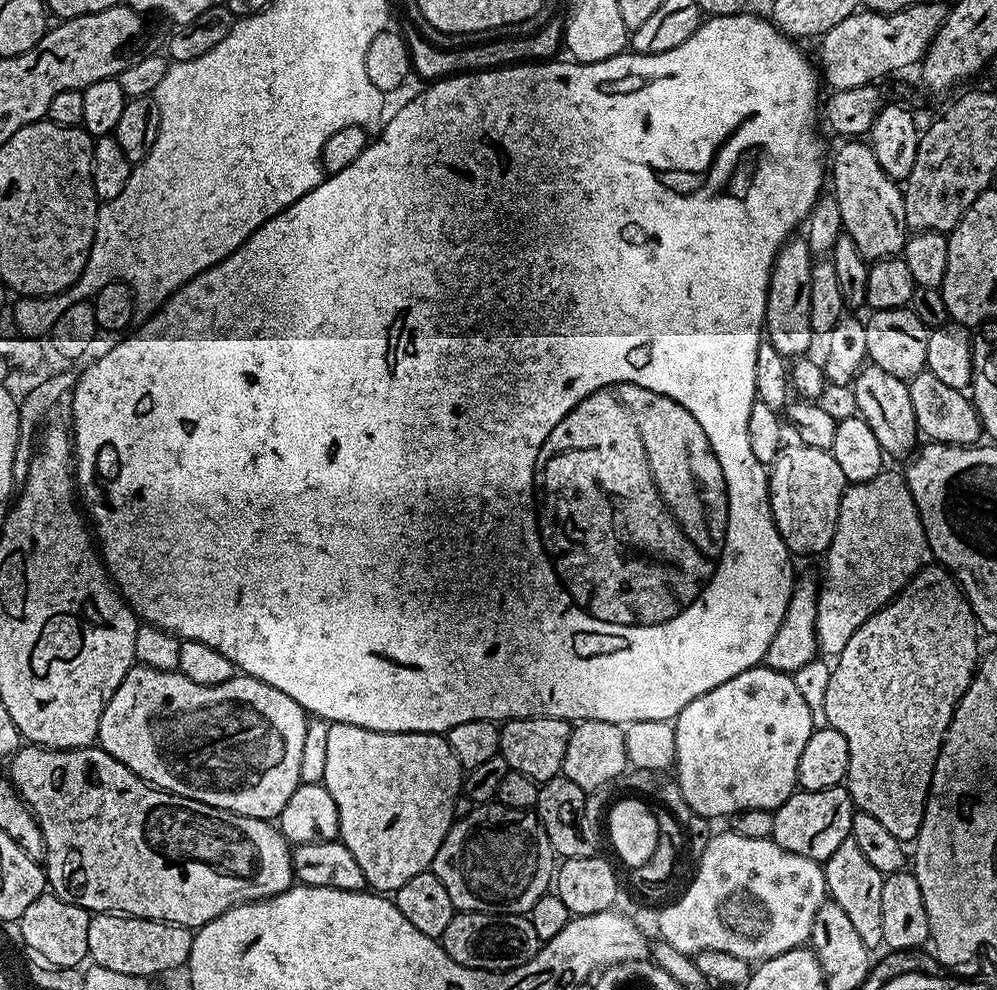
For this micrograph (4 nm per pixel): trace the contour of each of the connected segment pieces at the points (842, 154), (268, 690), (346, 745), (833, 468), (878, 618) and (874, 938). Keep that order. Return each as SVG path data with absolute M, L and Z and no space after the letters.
M852 138L841 144L844 145L837 150L836 161L833 164L831 161L830 176L836 179L834 195L841 210L843 231L868 262L899 257L903 253L906 239L898 215L898 210L904 206L901 185L884 172L867 143Z
M133 666L126 674L122 686L110 698L110 702L104 708L100 719L100 735L98 737L99 747L112 755L118 762L122 762L135 776L149 785L155 786L173 796L185 796L194 798L198 802L206 802L206 806L214 806L232 813L233 816L249 816L259 820L275 821L282 814L286 802L290 802L290 794L300 785L298 766L302 759L302 745L306 739L306 726L309 717L302 706L290 698L290 694L282 694L282 690L274 690L274 686L266 686L253 676L238 674L230 678L230 682L222 682L218 686L198 686L198 682L190 682L190 678L183 676L180 671L159 672L153 668Z
M329 723L326 734L326 774L322 783L326 790L330 790L334 806L338 806L339 839L350 850L350 854L354 854L354 862L362 866L367 887L380 894L395 894L399 888L406 886L406 882L410 882L410 878L414 878L414 874L431 869L432 859L438 854L438 846L442 846L454 823L452 811L457 796L462 792L462 769L443 735L434 732L365 732L362 726Z
M799 442L781 445L778 457L769 471L768 501L776 528L791 555L825 553L833 542L840 502L848 483L829 449L806 446Z
M928 566L917 572L904 585L899 595L889 600L873 616L866 618L866 622L862 622L862 626L858 626L858 630L850 634L850 642L846 642L846 646L831 665L830 686L826 686L827 727L838 730L838 734L846 738L846 746L850 750L846 787L852 795L852 803L859 811L870 814L870 818L878 818L878 822L882 822L882 826L886 826L886 830L890 830L890 834L894 834L894 838L898 838L901 842L915 841L920 835L924 806L928 802L929 792L932 791L932 775L936 769L936 760L940 756L940 748L944 744L944 737L948 734L948 727L952 725L952 715L956 713L956 708L964 697L964 691L970 686L973 676L978 671L978 655L976 656L978 621L972 614L972 607L968 605L968 597L964 595L952 573L943 566L935 567Z
M849 838L830 854L828 860L823 861L824 887L827 895L850 918L851 925L854 926L855 933L862 940L869 950L876 950L884 944L882 934L882 886L884 885L885 873L874 870L870 866L869 860L862 855L862 850Z

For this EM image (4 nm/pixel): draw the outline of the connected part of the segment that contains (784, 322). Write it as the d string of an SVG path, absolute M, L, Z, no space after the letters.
M792 238L785 243L776 261L772 263L772 277L768 283L768 297L764 311L764 332L767 343L774 346L774 350L785 358L803 357L811 346L813 330L810 326L810 286L812 285L812 266L814 257L808 249L804 238Z

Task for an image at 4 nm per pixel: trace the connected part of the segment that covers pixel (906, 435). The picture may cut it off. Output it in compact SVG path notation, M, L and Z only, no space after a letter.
M869 363L857 373L851 386L854 390L854 398L858 398L856 411L864 419L866 426L874 430L874 438L878 438L878 446L885 457L908 455L911 457L917 447L918 429L914 408L911 405L909 385L899 380L897 376L886 374L886 370L882 370L878 365Z

